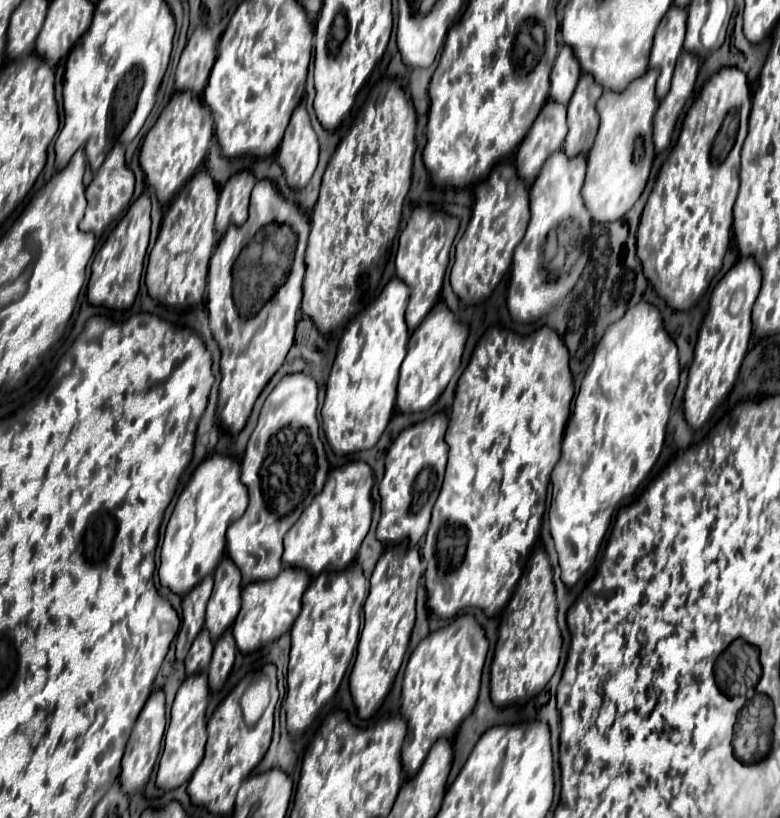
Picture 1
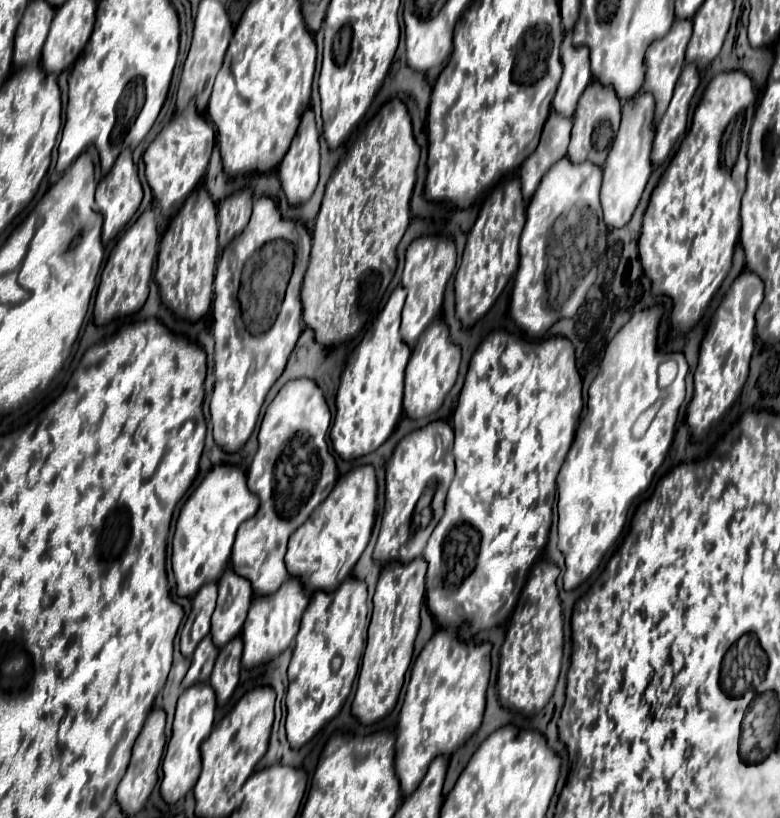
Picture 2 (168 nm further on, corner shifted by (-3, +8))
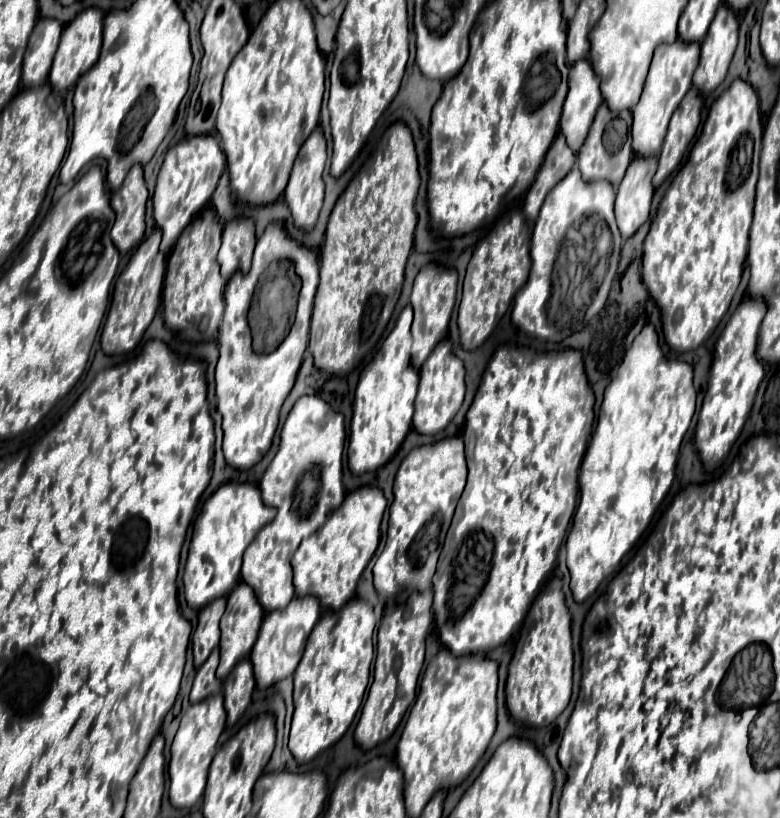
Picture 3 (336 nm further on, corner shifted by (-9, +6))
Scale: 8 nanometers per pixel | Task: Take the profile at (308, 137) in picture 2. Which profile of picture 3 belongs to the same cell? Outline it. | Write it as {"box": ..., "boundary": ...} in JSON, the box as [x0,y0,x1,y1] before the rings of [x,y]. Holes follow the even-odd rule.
{"box":[285,128,327,232],"boundary":[[[317,128],[309,138],[307,142],[301,146],[301,152],[295,160],[295,166],[293,166],[293,172],[291,172],[291,180],[287,184],[287,190],[285,190],[285,202],[293,214],[293,220],[295,220],[295,226],[305,230],[305,232],[311,232],[317,224],[317,218],[319,218],[319,212],[321,212],[321,206],[323,206],[323,168],[325,168],[325,160],[327,160],[327,152],[325,152],[325,138],[323,138],[323,132],[321,128]]]}

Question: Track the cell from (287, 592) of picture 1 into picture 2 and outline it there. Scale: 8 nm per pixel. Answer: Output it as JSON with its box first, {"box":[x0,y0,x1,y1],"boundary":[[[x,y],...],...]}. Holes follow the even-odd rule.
{"box":[241,578,309,668],"boundary":[[[289,578],[287,582],[283,582],[283,586],[275,594],[255,596],[251,600],[247,622],[243,624],[243,632],[241,632],[241,638],[245,644],[243,666],[253,668],[257,664],[263,664],[273,656],[281,654],[287,646],[291,646],[307,604],[309,604],[309,594],[307,590],[303,590],[301,582],[295,582],[295,578]]]}

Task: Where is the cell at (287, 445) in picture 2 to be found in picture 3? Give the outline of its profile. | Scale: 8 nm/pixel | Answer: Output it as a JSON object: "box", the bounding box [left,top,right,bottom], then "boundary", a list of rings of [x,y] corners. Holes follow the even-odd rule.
{"box":[241,396,345,612],"boundary":[[[301,396],[283,424],[279,452],[261,480],[263,502],[267,506],[275,506],[277,516],[245,550],[241,568],[243,582],[255,590],[255,596],[265,612],[281,610],[293,600],[295,590],[289,562],[291,554],[297,550],[303,538],[321,528],[327,516],[337,510],[345,498],[341,480],[345,438],[345,416],[337,414],[319,396]]]}

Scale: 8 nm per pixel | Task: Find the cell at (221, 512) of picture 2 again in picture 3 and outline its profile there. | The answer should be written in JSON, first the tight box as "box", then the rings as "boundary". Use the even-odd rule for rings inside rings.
{"box":[183,484,277,610],"boundary":[[[223,484],[205,504],[195,520],[195,530],[189,546],[189,556],[183,572],[185,598],[187,604],[195,610],[201,610],[205,604],[229,596],[229,592],[241,580],[241,562],[245,548],[255,540],[257,532],[273,520],[277,514],[275,508],[265,506],[261,500],[259,488],[251,484]]]}

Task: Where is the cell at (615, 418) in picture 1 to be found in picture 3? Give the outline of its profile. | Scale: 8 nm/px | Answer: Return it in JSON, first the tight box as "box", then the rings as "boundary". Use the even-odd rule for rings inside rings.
{"box":[567,324,697,602],"boundary":[[[647,324],[627,350],[617,376],[605,390],[597,428],[579,470],[581,498],[567,538],[567,568],[571,572],[571,592],[575,602],[587,600],[587,596],[593,594],[597,586],[615,572],[623,556],[637,544],[651,524],[657,508],[673,484],[677,454],[695,414],[695,398],[697,392],[693,388],[693,368],[683,361],[665,358],[657,344],[653,326]]]}

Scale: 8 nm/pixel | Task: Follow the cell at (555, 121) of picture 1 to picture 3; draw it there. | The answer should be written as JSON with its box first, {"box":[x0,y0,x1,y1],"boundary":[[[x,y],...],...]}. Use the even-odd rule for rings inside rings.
{"box":[523,134,575,222],"boundary":[[[559,134],[553,142],[553,146],[549,148],[547,156],[545,156],[545,162],[537,174],[537,180],[533,182],[533,186],[529,188],[527,196],[525,196],[525,206],[523,206],[523,214],[527,218],[527,222],[535,222],[539,210],[541,210],[541,204],[547,196],[547,192],[559,182],[563,180],[569,170],[573,168],[575,164],[575,154],[573,150],[565,144],[565,138]]]}

